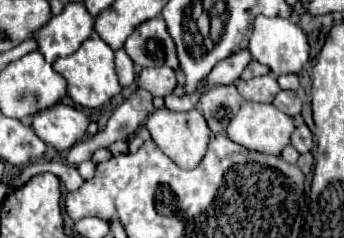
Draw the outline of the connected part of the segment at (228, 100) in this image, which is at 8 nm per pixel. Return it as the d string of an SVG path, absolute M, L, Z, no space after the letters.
M228 84L228 86L214 86L206 90L198 102L198 110L206 118L208 128L212 132L224 132L228 122L236 116L240 104L242 98L236 86Z

